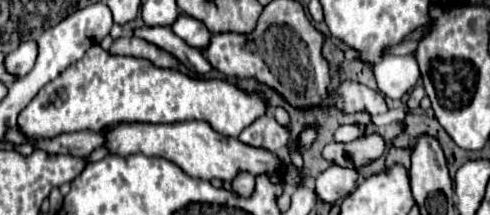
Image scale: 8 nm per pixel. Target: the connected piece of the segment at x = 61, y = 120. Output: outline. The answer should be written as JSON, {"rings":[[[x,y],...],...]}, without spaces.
{"rings":[[[98,44],[86,50],[82,60],[68,66],[48,82],[20,112],[18,128],[30,140],[54,138],[64,132],[104,130],[118,124],[204,120],[216,132],[236,138],[246,126],[266,112],[262,94],[244,94],[224,80],[198,80],[178,70],[156,68],[148,60],[114,56]]]}

